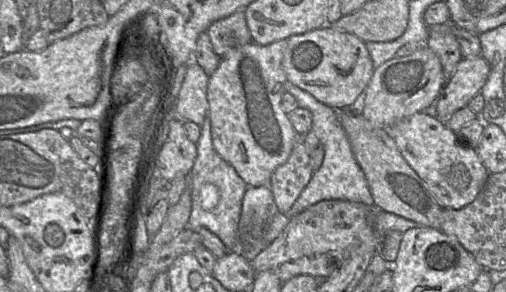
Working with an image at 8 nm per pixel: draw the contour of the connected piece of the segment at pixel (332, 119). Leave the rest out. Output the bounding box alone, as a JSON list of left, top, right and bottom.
[284,82,375,220]

